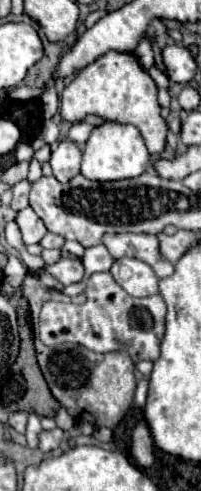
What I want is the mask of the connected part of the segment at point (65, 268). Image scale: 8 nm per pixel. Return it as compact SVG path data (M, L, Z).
M59 258L55 264L45 264L43 270L65 286L83 280L83 264L77 258Z

